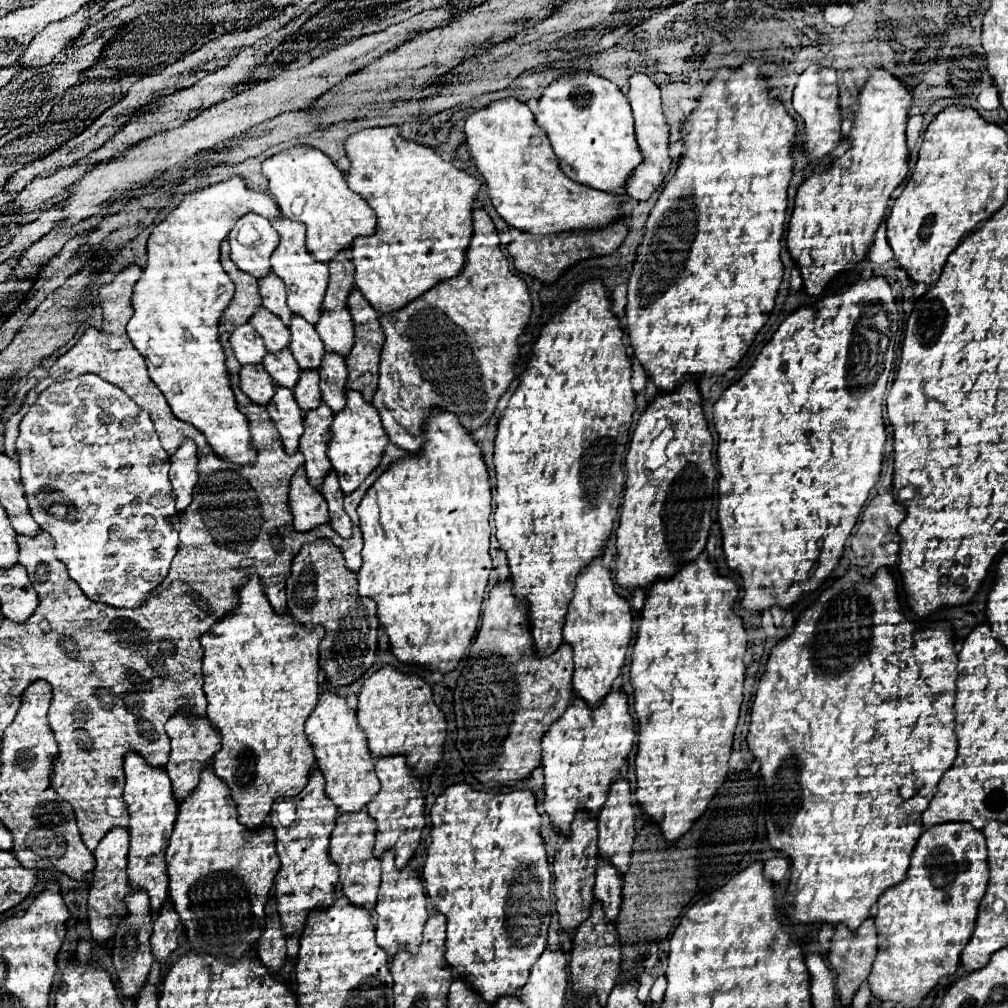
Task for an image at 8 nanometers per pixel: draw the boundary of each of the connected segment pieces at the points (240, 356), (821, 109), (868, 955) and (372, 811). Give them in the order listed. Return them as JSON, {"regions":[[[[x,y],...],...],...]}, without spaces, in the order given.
{"regions":[[[[239,325],[231,337],[229,337],[229,345],[235,351],[235,357],[241,365],[255,365],[261,363],[263,353],[267,353],[263,339],[255,333],[255,329],[251,329],[251,325]]],[[[811,63],[801,75],[793,91],[793,107],[805,121],[805,145],[811,153],[811,159],[817,161],[817,165],[823,163],[827,155],[841,157],[843,149],[847,149],[843,143],[843,135],[839,131],[841,115],[839,115],[839,101],[837,101],[837,87],[833,85],[837,79],[837,71],[823,67],[819,63]]],[[[867,917],[857,931],[847,929],[847,925],[843,925],[843,923],[835,927],[835,935],[831,939],[831,949],[829,949],[827,959],[835,971],[835,985],[837,985],[837,993],[839,993],[839,999],[843,1005],[849,1005],[855,991],[859,989],[859,985],[863,981],[867,981],[875,953],[877,953],[877,931],[873,925],[873,917]]],[[[405,755],[393,757],[379,757],[375,761],[375,771],[381,781],[379,793],[367,805],[367,813],[377,821],[377,841],[375,841],[375,855],[381,857],[383,851],[395,847],[397,867],[405,867],[413,857],[419,841],[421,829],[425,825],[425,797],[423,797],[423,781],[417,777],[415,769],[407,765]]]]}

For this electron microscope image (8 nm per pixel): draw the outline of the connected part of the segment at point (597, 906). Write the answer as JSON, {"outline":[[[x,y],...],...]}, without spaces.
{"outline":[[[595,901],[591,905],[591,915],[585,919],[575,935],[573,935],[573,945],[571,945],[571,981],[573,981],[573,991],[579,995],[597,995],[599,1003],[605,1005],[607,997],[613,989],[613,985],[619,979],[621,973],[621,943],[617,937],[617,929],[611,923],[605,923],[605,915],[601,909],[601,903]]]}

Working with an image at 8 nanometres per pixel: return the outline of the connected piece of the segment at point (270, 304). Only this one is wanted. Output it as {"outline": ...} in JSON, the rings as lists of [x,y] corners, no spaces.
{"outline":[[[269,271],[265,277],[257,279],[257,283],[259,283],[259,295],[263,299],[263,307],[269,309],[271,313],[275,313],[277,317],[281,317],[281,321],[285,325],[289,325],[291,309],[285,303],[285,285],[283,285],[283,281],[273,271]]]}

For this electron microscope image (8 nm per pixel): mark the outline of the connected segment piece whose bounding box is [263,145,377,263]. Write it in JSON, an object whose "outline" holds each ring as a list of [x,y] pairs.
{"outline":[[[295,145],[291,149],[285,149],[285,151],[263,161],[263,175],[269,179],[269,193],[277,201],[283,217],[293,219],[293,221],[301,221],[307,225],[307,239],[305,241],[307,241],[307,249],[315,257],[315,261],[327,263],[335,257],[337,251],[349,247],[357,235],[365,235],[365,233],[375,231],[375,223],[377,223],[375,211],[367,205],[367,201],[363,201],[357,193],[353,193],[347,187],[345,175],[319,149],[309,147],[309,145]]]}

